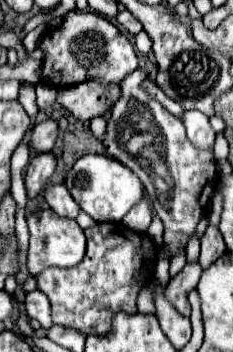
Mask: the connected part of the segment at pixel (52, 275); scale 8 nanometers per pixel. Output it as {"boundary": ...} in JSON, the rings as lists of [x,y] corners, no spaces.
{"boundary":[[[98,223],[86,229],[86,237],[88,237],[88,251],[80,265],[70,269],[60,269],[60,267],[44,269],[42,273],[36,275],[36,285],[50,299],[52,321],[56,325],[74,327],[84,335],[106,335],[112,327],[112,319],[116,313],[120,311],[136,313],[138,291],[154,275],[158,249],[146,233],[136,233],[132,229],[126,229],[126,225],[122,223]]]}

